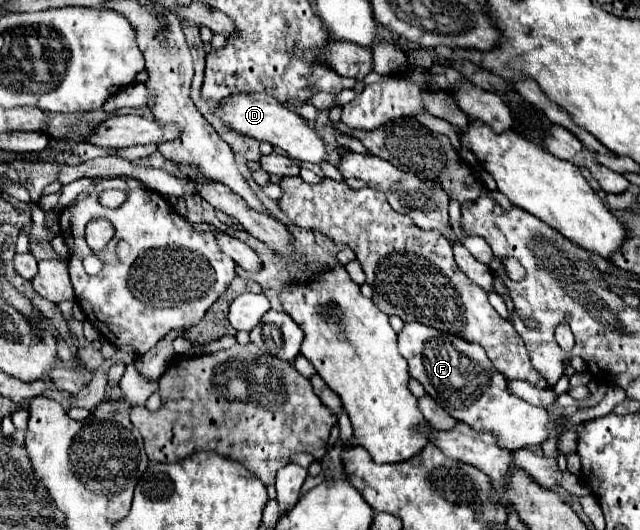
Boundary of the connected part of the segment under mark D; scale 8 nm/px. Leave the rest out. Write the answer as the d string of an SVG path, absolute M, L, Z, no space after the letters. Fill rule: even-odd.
M231 94L229 98L225 98L225 102L217 104L215 114L235 134L241 134L259 142L269 142L271 146L279 146L283 152L287 152L295 160L323 162L327 158L323 138L317 134L317 130L309 128L301 116L297 116L291 108L283 106L269 94Z

